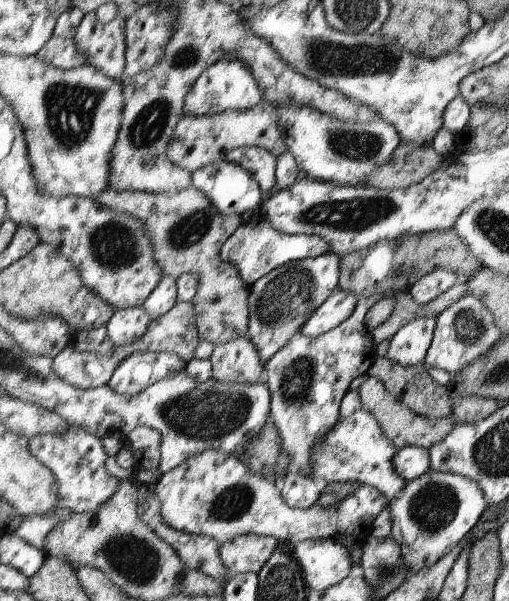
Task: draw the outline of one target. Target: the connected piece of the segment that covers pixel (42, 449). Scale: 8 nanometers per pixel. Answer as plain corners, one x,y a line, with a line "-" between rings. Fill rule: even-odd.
69,424
64,435
38,435
31,440
31,446
34,454
46,463
56,476
60,509
70,509
74,513
93,513
105,505
121,485
119,479
110,475
104,467
108,456
101,438
84,427

